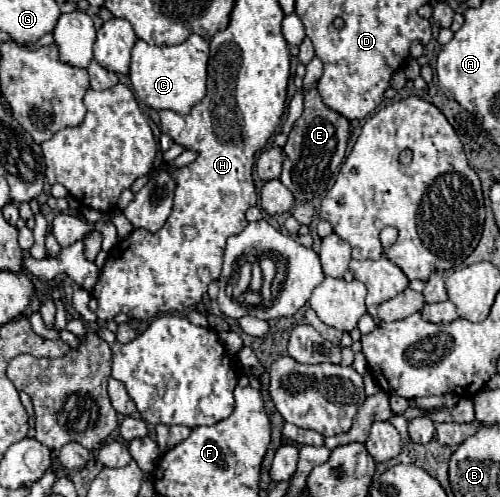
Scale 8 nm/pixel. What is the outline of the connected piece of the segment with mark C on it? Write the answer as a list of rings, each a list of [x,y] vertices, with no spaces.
[[[191,34],[177,46],[153,46],[137,40],[131,56],[129,78],[135,94],[153,110],[173,110],[177,114],[189,114],[191,108],[205,96],[209,42],[199,34]]]

